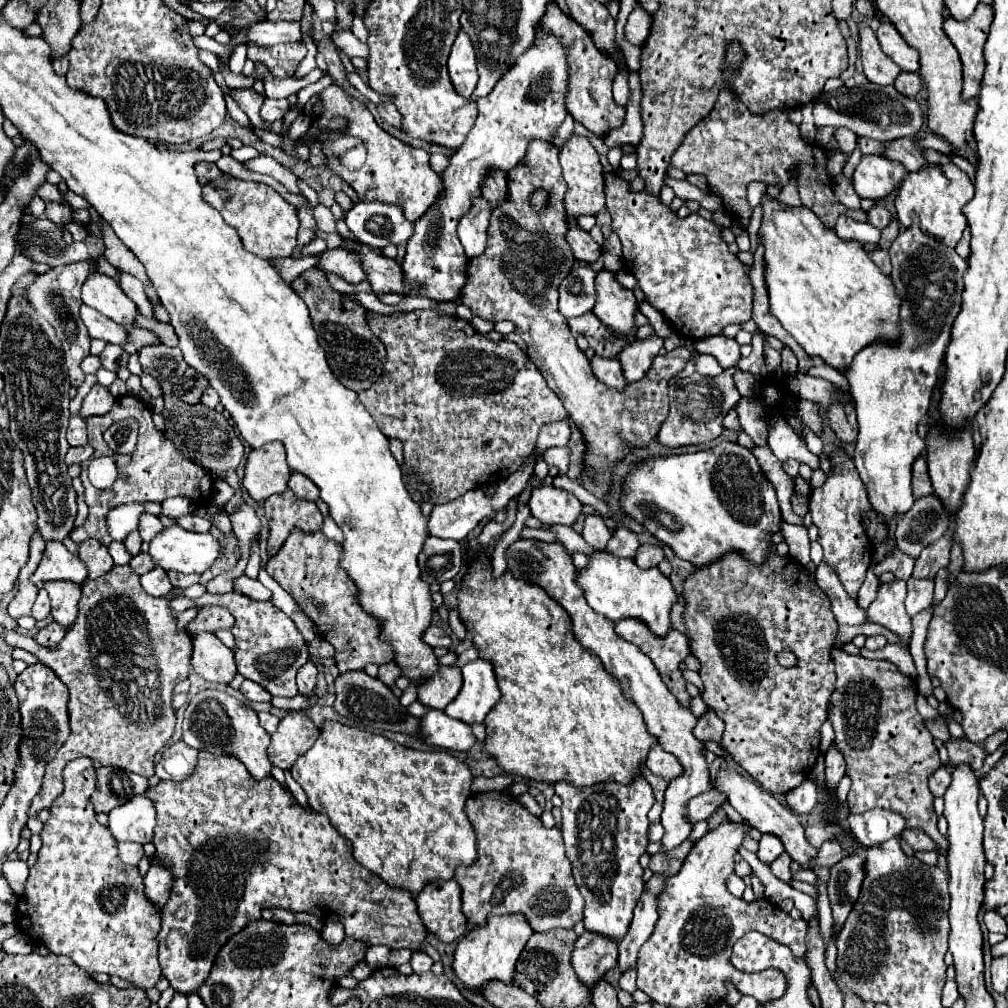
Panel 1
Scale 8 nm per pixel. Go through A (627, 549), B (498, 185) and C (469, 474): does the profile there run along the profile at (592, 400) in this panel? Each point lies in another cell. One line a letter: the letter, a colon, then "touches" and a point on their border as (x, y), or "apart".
A: apart
B: touches (507, 192)
C: touches (546, 383)

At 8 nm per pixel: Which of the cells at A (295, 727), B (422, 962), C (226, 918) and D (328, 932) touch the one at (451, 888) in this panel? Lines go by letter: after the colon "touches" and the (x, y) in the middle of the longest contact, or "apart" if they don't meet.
A: touches (307, 750)
B: apart
C: touches (369, 870)
D: apart

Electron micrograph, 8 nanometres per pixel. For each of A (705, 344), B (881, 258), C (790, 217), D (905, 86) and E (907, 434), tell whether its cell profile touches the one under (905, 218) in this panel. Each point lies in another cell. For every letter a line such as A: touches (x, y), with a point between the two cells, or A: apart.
A: apart
B: apart
C: apart
D: apart
E: touches (926, 233)

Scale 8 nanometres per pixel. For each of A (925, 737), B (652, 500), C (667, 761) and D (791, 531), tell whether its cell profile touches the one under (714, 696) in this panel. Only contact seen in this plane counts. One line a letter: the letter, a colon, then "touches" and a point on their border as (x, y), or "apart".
A: touches (834, 682)
B: touches (741, 555)
C: apart
D: touches (796, 560)

